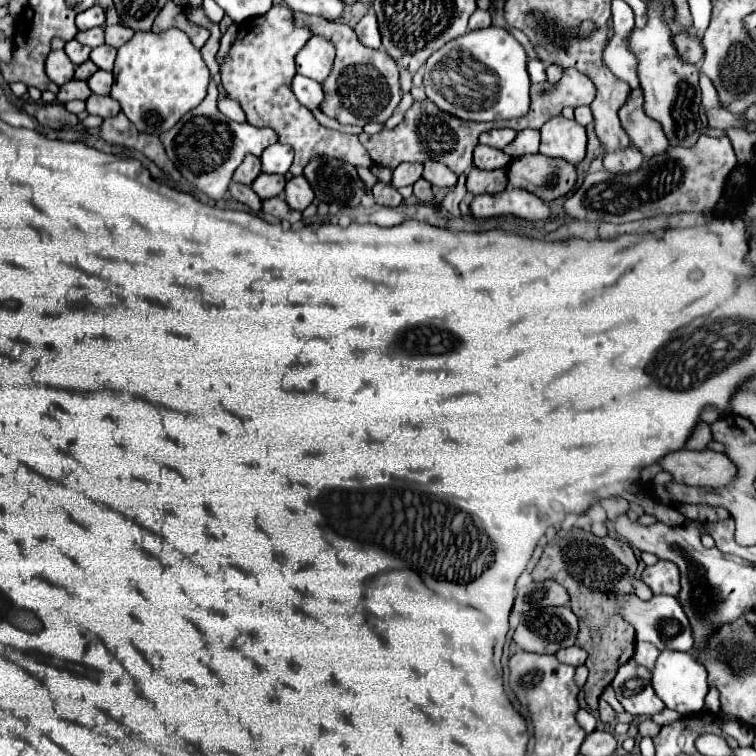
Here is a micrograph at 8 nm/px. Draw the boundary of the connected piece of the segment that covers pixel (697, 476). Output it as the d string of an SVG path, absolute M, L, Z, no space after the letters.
M675 451L665 455L659 465L673 475L677 483L691 487L723 489L737 477L737 467L725 453L715 451Z

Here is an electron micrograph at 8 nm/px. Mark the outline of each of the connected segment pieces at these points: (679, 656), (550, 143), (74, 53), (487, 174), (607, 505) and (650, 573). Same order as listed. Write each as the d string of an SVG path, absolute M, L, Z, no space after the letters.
M661 651L659 653L659 659L653 667L653 689L655 693L659 695L659 699L673 711L679 711L683 717L685 715L693 715L693 713L699 713L703 711L703 705L705 705L705 697L707 697L707 691L709 691L709 685L707 685L707 671L705 667L695 659L691 657L689 653L679 653L679 651Z
M563 115L549 119L541 127L541 147L539 153L547 157L559 157L577 165L585 157L587 135L585 127L575 119L565 119Z
M67 41L67 43L65 43L65 53L67 53L67 57L69 57L75 65L81 65L81 63L85 63L85 61L89 59L91 49L85 47L85 45L81 45L81 43L77 43L77 41Z
M473 167L471 173L467 175L467 189L473 195L497 193L497 191L503 191L505 187L507 187L507 173L505 173L505 169L481 171L481 169Z
M601 499L599 503L603 505L609 521L615 521L615 517L621 517L629 511L629 503L625 499Z
M657 561L653 567L645 567L643 581L653 595L677 595L679 593L679 569L671 561Z

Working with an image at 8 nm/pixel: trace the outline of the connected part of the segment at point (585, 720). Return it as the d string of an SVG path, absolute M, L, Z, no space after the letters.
M587 709L577 711L577 721L585 731L595 731L595 727L597 727L597 719Z

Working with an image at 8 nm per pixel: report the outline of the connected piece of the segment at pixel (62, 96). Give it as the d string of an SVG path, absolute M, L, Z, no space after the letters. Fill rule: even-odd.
M67 81L65 85L59 87L59 93L57 93L57 101L59 103L67 103L67 101L73 101L73 99L81 99L81 101L87 101L87 97L91 95L91 89L87 85L87 81Z

